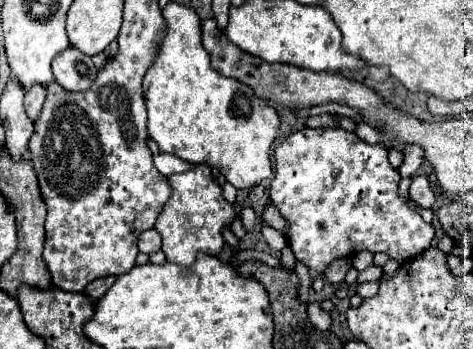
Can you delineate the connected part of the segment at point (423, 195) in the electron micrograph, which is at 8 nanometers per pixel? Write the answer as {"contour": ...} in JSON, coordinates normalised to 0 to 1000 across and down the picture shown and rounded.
{"contour":[[[886,501],[886,507],[873,513],[865,559],[882,587],[890,587],[899,599],[911,599],[920,587],[920,576],[924,576],[924,559],[920,559],[920,547],[915,547],[915,536],[911,536],[911,524],[907,524],[907,513],[899,501]]]}

